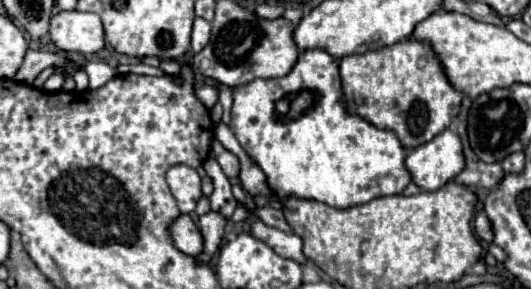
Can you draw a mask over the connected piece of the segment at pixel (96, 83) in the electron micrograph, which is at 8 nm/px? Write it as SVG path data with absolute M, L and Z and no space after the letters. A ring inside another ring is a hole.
M89 62L89 64L83 66L83 70L89 76L89 88L87 90L97 90L99 86L109 82L109 78L113 78L117 74L115 68L111 68L105 62Z

